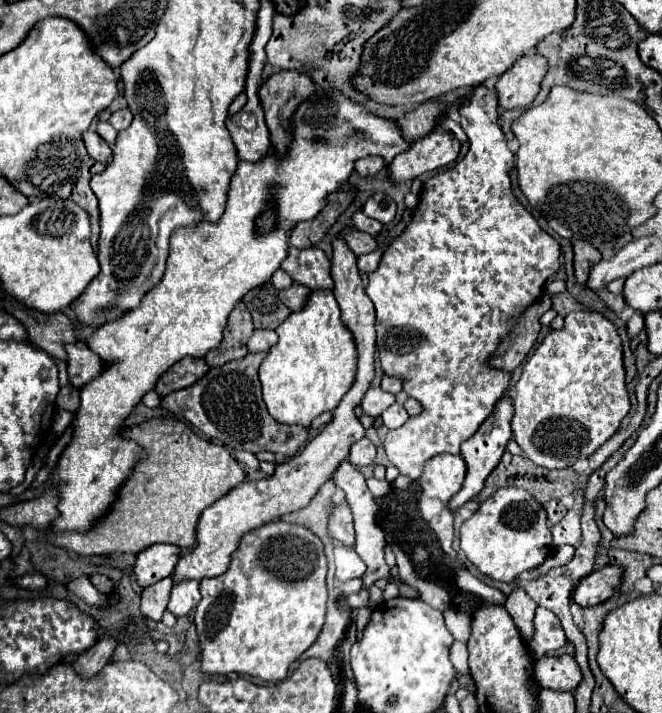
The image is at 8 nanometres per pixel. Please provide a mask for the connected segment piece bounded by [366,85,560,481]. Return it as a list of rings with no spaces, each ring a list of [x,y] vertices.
[[[484,85],[476,87],[472,91],[472,95],[460,105],[458,109],[460,113],[460,125],[464,129],[464,133],[468,135],[468,141],[470,141],[470,149],[466,153],[466,157],[462,161],[458,161],[452,169],[448,169],[446,173],[438,173],[436,177],[428,179],[422,187],[422,193],[420,193],[420,201],[418,201],[418,207],[414,209],[412,213],[412,221],[410,225],[404,229],[402,235],[398,235],[398,239],[394,239],[390,243],[390,247],[386,249],[380,265],[376,271],[372,271],[368,277],[370,277],[370,283],[366,287],[366,295],[372,299],[374,303],[374,309],[376,309],[376,333],[378,333],[378,353],[380,353],[380,365],[382,365],[382,371],[386,375],[392,375],[392,377],[398,377],[402,379],[402,389],[414,397],[416,401],[420,401],[422,405],[422,411],[420,415],[412,417],[410,421],[406,421],[400,429],[396,431],[390,431],[384,439],[384,449],[386,449],[386,455],[388,459],[400,469],[402,475],[410,477],[412,481],[418,481],[420,479],[420,473],[422,473],[422,467],[424,463],[434,457],[434,455],[440,455],[440,453],[450,453],[450,455],[456,455],[460,453],[460,445],[462,441],[470,439],[478,427],[492,415],[496,403],[508,393],[508,387],[510,387],[510,381],[512,381],[512,373],[506,373],[506,371],[496,371],[492,365],[490,365],[490,359],[494,357],[500,341],[504,341],[508,337],[508,333],[514,329],[516,321],[520,319],[520,315],[538,301],[542,289],[544,289],[544,283],[558,271],[560,267],[560,245],[554,237],[550,237],[546,231],[540,229],[540,225],[536,223],[536,219],[516,201],[516,197],[512,195],[512,189],[510,189],[510,175],[508,171],[512,171],[514,167],[514,155],[512,151],[508,149],[506,145],[506,137],[502,135],[500,127],[498,127],[498,95],[496,95],[496,89],[488,89]]]

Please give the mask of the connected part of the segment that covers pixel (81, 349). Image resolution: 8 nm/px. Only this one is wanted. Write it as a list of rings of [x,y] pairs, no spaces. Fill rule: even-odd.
[[[82,341],[68,343],[68,345],[64,345],[64,349],[68,353],[68,359],[66,359],[68,379],[74,387],[86,385],[100,373],[102,361],[90,349],[86,349],[86,345]]]

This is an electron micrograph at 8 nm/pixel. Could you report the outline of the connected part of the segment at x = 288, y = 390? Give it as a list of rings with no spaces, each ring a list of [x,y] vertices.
[[[328,289],[310,291],[306,305],[290,313],[276,329],[278,345],[260,365],[262,397],[268,413],[286,425],[310,425],[324,411],[334,411],[356,381],[356,341],[340,319],[338,303]]]

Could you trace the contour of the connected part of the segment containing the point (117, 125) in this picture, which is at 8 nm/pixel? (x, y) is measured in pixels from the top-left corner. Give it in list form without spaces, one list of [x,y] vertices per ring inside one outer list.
[[[124,107],[124,109],[116,111],[116,113],[112,113],[112,117],[110,117],[108,123],[110,123],[116,131],[124,131],[124,129],[128,129],[130,123],[132,123],[132,111],[130,111],[128,107]]]

